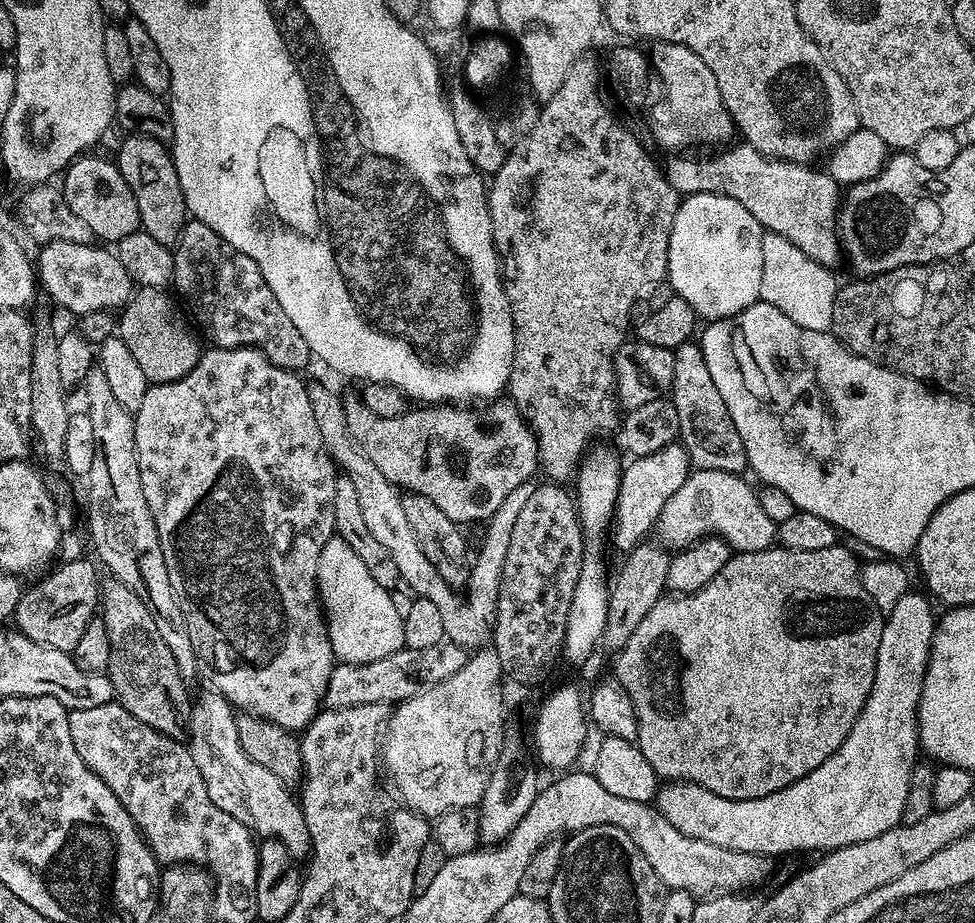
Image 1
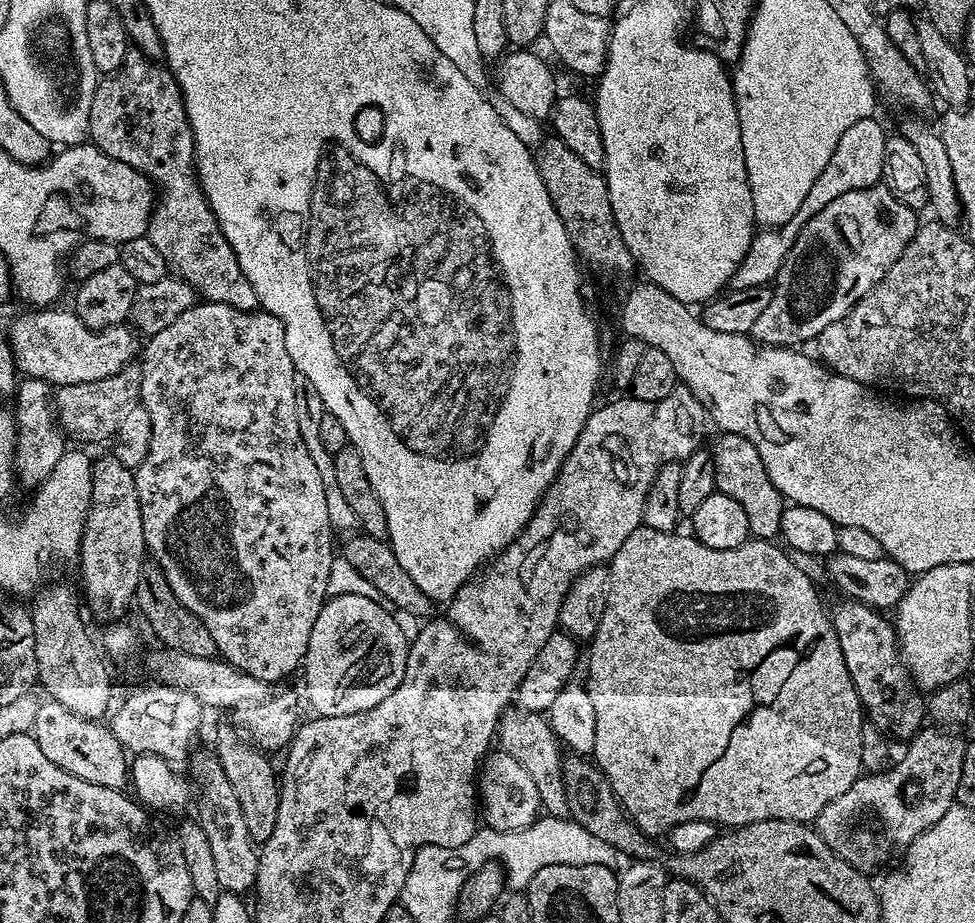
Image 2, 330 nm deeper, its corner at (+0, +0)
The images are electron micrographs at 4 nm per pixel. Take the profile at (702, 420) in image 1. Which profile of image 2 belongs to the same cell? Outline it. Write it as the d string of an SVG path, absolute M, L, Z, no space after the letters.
M720 432L717 437L710 446L716 475L715 491L734 498L734 502L742 506L742 511L746 514L748 531L755 539L775 541L780 536L780 523L786 501L770 482L770 474L766 474L766 466L762 466L762 458L758 458L754 442L733 432Z

